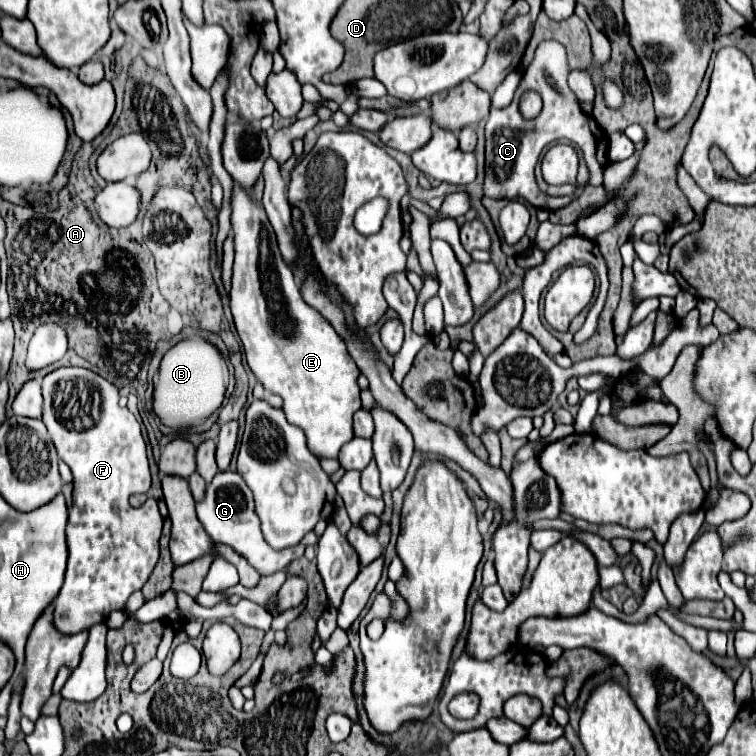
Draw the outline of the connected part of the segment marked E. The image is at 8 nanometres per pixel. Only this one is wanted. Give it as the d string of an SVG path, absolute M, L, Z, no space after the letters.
M234 186L232 196L232 232L236 258L230 290L230 308L246 352L248 366L268 392L278 394L284 400L282 410L286 412L290 424L304 430L310 452L316 458L338 460L340 448L354 438L352 416L360 408L360 388L356 382L360 370L332 324L316 308L304 302L300 286L296 284L288 262L280 254L276 234L264 214L264 208L238 186Z

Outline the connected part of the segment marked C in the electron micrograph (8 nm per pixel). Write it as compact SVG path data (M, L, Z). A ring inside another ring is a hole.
M540 48L536 50L534 62L532 66L528 66L524 70L524 78L520 88L516 90L516 98L510 106L506 108L492 108L488 122L486 122L486 180L484 180L484 194L490 198L522 198L528 204L532 204L534 208L542 208L542 210L558 210L564 208L572 196L548 196L546 192L542 192L536 184L536 164L538 158L544 150L544 144L550 144L554 140L570 140L576 142L582 152L584 152L584 160L590 168L590 184L592 186L600 186L602 184L602 174L608 166L608 138L604 134L604 130L600 130L600 126L596 124L596 120L588 114L584 114L578 104L574 94L556 84L552 80L552 84L546 80L546 70L540 64ZM528 90L536 90L542 96L542 110L536 118L526 120L520 114L520 98L524 92Z

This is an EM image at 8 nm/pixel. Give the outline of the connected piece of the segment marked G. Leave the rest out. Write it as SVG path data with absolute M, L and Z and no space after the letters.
M230 470L218 472L214 476L214 480L206 486L204 498L200 502L196 502L196 514L198 514L198 520L202 522L204 530L208 532L208 536L214 542L228 544L228 546L236 548L240 554L244 554L244 558L248 558L248 562L256 570L260 570L262 576L274 574L278 570L284 570L292 560L296 560L296 558L300 558L304 554L304 548L308 544L314 546L318 542L316 534L308 532L304 536L302 544L298 544L294 548L286 548L286 550L274 550L262 536L260 520L254 514L254 500L252 500L250 488L246 486L246 482L242 480L242 476L238 472L230 472Z

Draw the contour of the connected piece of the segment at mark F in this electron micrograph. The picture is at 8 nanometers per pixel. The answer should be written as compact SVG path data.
M88 369L82 370L82 372L72 370L72 374L74 374L74 380L81 378L81 380L98 382L96 386L98 386L100 398L102 398L102 408L100 408L102 412L100 412L100 422L96 422L96 426L92 426L84 432L68 430L58 422L58 418L54 414L52 396L48 396L44 400L44 390L42 390L42 420L52 436L58 456L70 466L70 470L74 474L72 508L70 508L68 530L66 530L68 552L70 552L68 570L66 570L66 582L54 602L54 622L56 622L58 630L62 630L66 634L76 634L84 628L98 624L98 622L106 622L108 614L112 610L124 610L128 596L146 584L146 580L150 578L150 574L158 562L158 556L160 556L158 540L160 540L160 532L162 532L162 516L160 516L156 504L154 504L154 508L148 506L152 502L146 502L142 508L132 508L128 502L128 498L132 494L144 494L150 488L150 466L148 466L148 458L146 458L146 442L142 438L142 430L140 430L138 420L134 418L134 414L128 408L122 408L118 404L120 396L118 396L118 388L114 384L110 384L108 380L104 380L102 376L98 376Z

